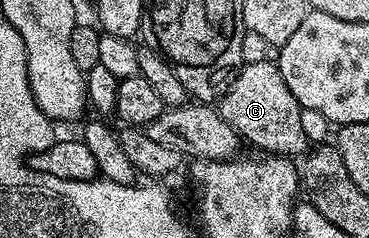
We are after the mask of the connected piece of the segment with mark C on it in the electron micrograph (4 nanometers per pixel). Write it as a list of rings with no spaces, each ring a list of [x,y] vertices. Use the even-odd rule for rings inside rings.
[[[274,59],[243,64],[234,73],[233,81],[217,107],[222,120],[229,122],[246,143],[248,140],[263,148],[259,150],[264,153],[299,158],[308,151],[309,141],[301,126],[303,109],[299,107],[297,98],[289,94],[289,86],[285,86],[285,78],[281,78],[281,70]]]

